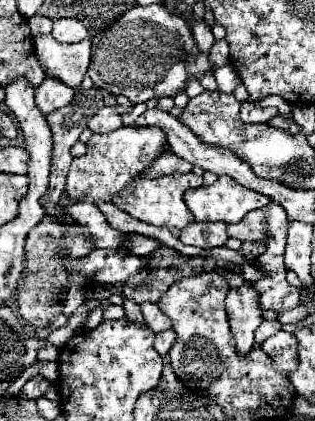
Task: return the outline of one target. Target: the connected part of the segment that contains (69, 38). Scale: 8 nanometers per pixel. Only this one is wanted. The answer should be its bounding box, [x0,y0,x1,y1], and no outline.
[52,19,88,43]

